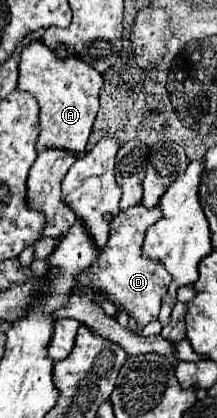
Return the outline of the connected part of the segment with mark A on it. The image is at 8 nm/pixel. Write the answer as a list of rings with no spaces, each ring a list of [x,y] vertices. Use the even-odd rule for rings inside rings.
[[[31,41],[21,51],[17,87],[35,95],[41,107],[41,133],[37,141],[37,151],[45,147],[59,147],[75,151],[77,155],[85,151],[91,125],[99,109],[99,91],[103,87],[103,75],[99,71],[93,71],[93,67],[83,63],[83,59],[75,57],[77,55],[59,57],[57,51],[47,47],[43,41]]]

